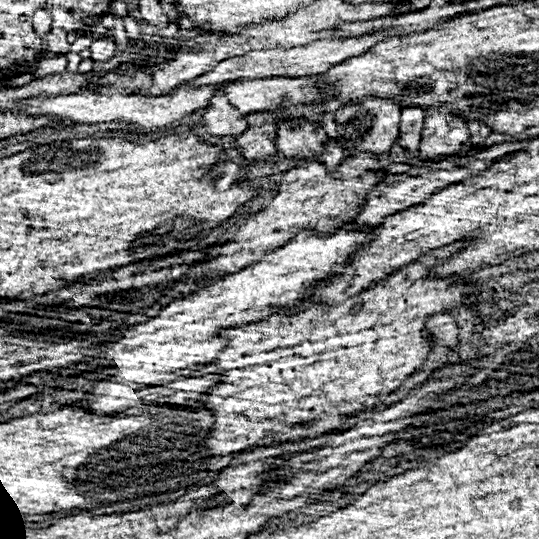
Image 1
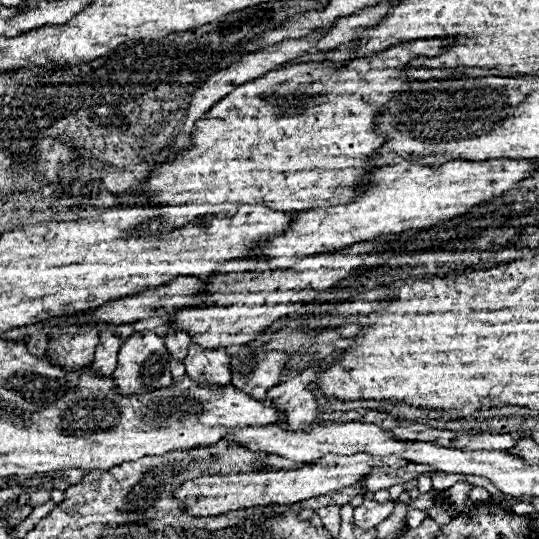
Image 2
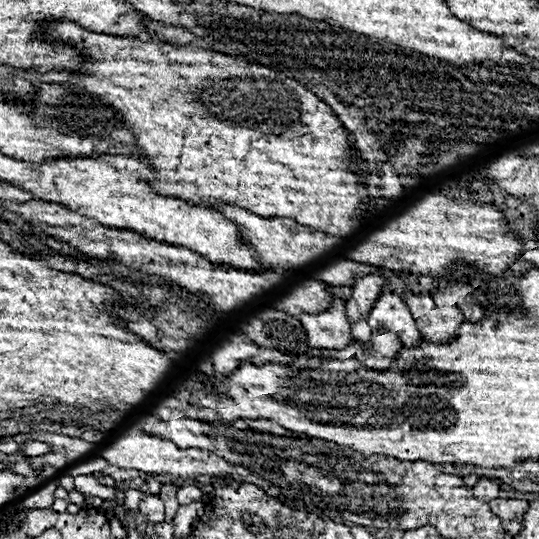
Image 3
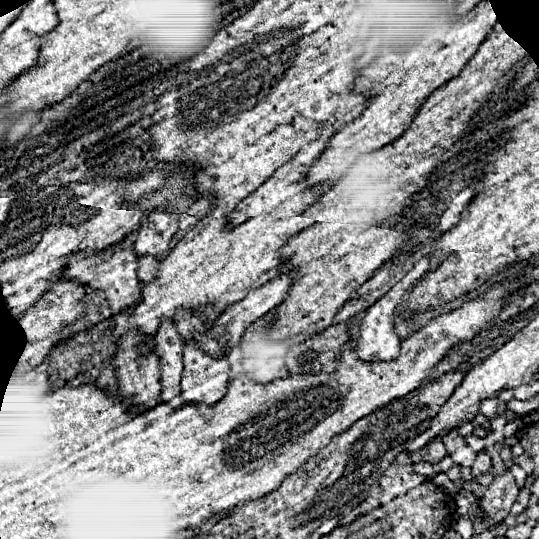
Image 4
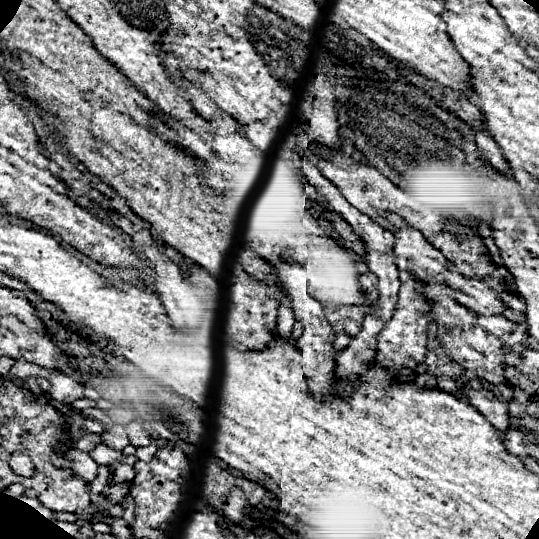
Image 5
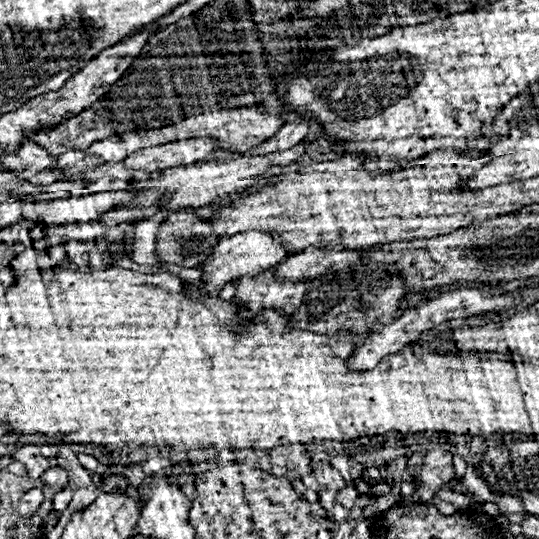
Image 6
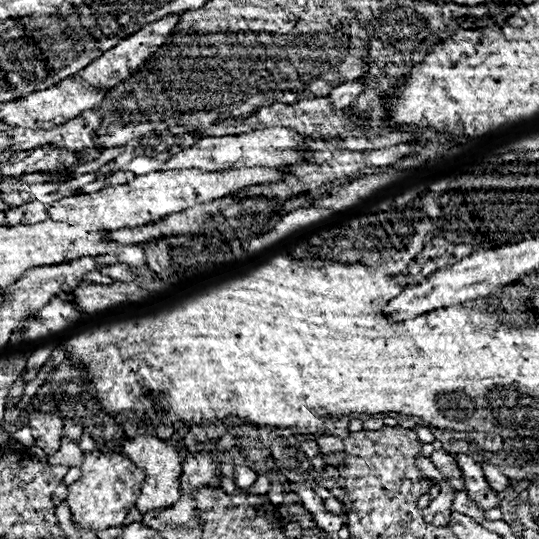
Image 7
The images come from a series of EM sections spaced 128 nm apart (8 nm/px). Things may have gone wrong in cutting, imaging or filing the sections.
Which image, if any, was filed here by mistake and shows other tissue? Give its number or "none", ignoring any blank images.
none

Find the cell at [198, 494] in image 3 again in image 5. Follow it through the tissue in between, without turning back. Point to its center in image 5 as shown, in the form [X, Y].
[138, 437]

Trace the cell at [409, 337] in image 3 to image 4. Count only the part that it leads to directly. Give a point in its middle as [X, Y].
[170, 347]

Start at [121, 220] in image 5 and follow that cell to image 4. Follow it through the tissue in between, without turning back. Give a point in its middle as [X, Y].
[376, 333]

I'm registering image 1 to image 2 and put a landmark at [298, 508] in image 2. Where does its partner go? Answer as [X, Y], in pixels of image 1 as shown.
[190, 30]

